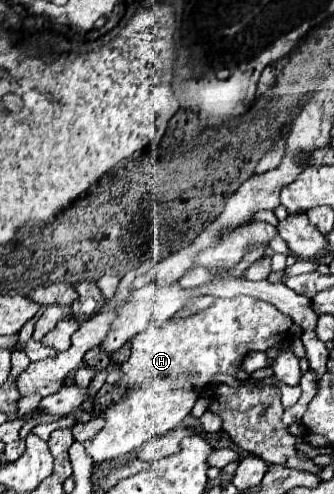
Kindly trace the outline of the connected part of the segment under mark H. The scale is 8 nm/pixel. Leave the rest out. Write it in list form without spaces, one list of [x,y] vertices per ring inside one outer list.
[[[236,296],[230,300],[214,300],[210,308],[194,316],[170,318],[162,326],[148,326],[144,332],[132,336],[132,340],[128,340],[130,356],[120,366],[122,378],[118,382],[118,386],[126,388],[126,396],[106,410],[102,430],[96,434],[96,438],[84,442],[86,454],[92,456],[94,462],[112,460],[130,454],[154,436],[162,436],[178,428],[198,400],[194,396],[204,390],[216,374],[232,376],[232,366],[240,366],[248,352],[266,352],[268,348],[284,344],[290,340],[290,326],[292,318],[284,316],[272,304],[252,296]]]

